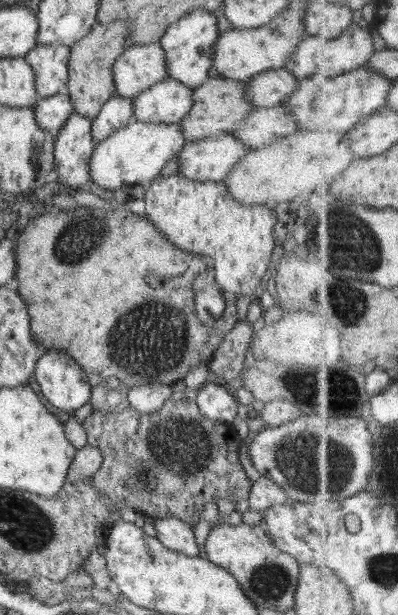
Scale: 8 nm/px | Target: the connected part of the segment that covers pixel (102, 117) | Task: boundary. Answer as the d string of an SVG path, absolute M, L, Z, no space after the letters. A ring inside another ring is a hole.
M113 95L102 105L100 112L92 120L94 142L102 142L102 139L126 126L133 120L133 116L134 99Z

